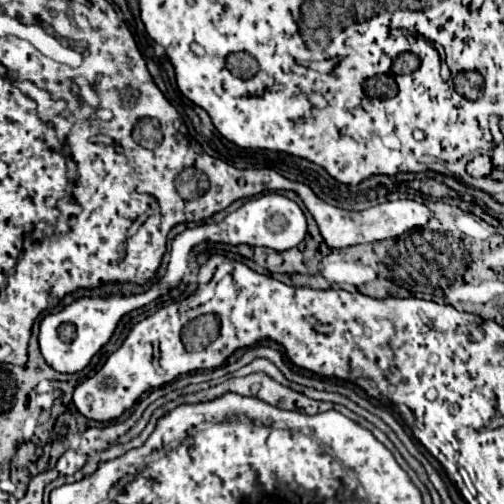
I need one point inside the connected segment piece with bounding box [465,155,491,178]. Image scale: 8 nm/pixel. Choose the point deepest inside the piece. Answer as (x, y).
(474, 167)

